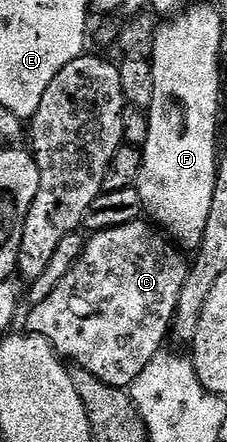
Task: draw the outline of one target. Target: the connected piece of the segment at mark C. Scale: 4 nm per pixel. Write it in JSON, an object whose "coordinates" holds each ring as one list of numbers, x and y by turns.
{"coordinates":[[145,220,90,233,83,252,71,268,71,272,67,272,67,276,63,276,63,280,59,280,59,284,55,284,55,292,51,292,51,296,47,296,47,300,43,300,38,306,34,306,28,311,30,314,25,318,24,329,28,333,39,335,40,338,46,338,62,359,68,360,73,366,82,366,84,370,91,372,91,376,95,376,103,384,128,388,133,385,133,381,137,379,139,372,143,372,143,368,147,368,147,364,151,364,154,356,162,353,164,346,161,345,164,344,165,337,167,339,170,337,173,316,177,313,177,305,179,304,179,296,183,292,183,284,189,275,190,263,187,258,185,262,184,256,186,257,180,249,175,248,174,243,156,225]]}

